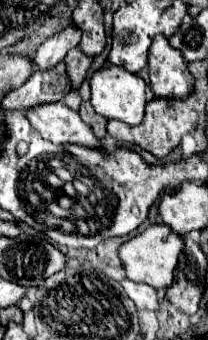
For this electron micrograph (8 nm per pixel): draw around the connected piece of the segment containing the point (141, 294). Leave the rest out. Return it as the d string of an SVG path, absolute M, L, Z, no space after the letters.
M130 279L122 281L122 287L126 291L126 295L134 301L134 305L138 309L148 309L148 311L158 311L160 303L158 303L158 295L156 289L144 283L134 283Z

